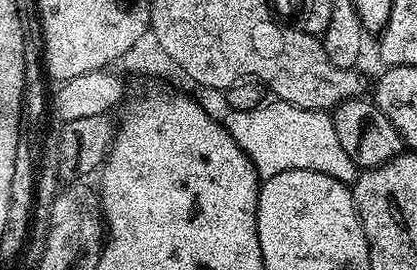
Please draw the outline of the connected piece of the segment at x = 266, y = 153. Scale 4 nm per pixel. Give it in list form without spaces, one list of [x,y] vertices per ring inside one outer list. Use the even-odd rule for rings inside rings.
[[[277,99],[268,101],[261,107],[248,111],[230,109],[224,118],[230,137],[254,164],[259,178],[275,177],[289,169],[299,169],[320,171],[332,175],[338,181],[353,182],[356,167],[352,159],[348,159],[348,151],[340,147],[340,139],[336,139],[334,118],[329,112],[296,107],[292,103]]]

